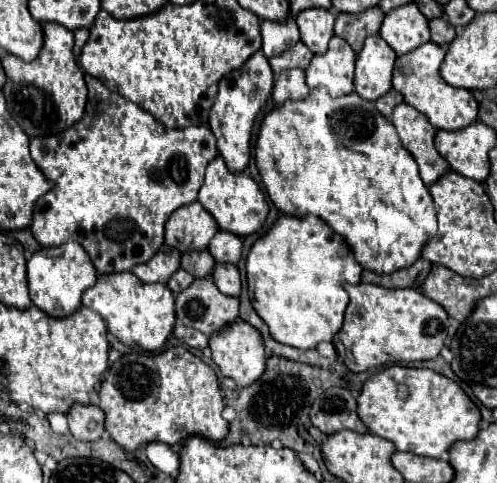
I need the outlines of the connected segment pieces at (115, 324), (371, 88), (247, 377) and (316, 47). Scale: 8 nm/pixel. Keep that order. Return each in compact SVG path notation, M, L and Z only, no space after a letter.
M116 272L116 274L98 274L98 280L92 288L82 294L82 306L96 310L104 322L108 332L112 332L122 344L130 348L140 348L144 352L156 352L164 346L168 336L172 334L176 316L174 316L174 294L168 290L166 284L144 284L132 272Z
M368 36L364 40L364 48L356 54L356 70L354 70L354 90L366 100L378 100L392 88L392 68L396 62L396 52L378 36Z
M244 320L232 322L232 326L224 326L224 330L218 330L216 334L210 334L208 346L212 350L212 360L220 368L222 376L232 378L240 388L250 386L256 382L256 378L262 376L264 366L266 366L266 352L264 352L264 342L260 332L250 326Z
M308 8L308 10L302 10L302 12L296 16L296 22L298 22L298 28L300 28L300 40L302 40L314 54L324 54L324 50L328 50L330 38L334 36L334 32L332 32L334 20L336 20L336 16L334 16L330 10L324 10L324 8Z

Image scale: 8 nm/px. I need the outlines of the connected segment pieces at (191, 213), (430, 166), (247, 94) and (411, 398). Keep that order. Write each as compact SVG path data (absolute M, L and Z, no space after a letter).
M192 202L168 218L164 226L164 242L180 252L204 250L216 232L218 226L210 214L198 202Z
M404 102L394 108L392 124L398 130L404 148L416 160L424 184L434 184L448 170L448 162L434 148L436 128L428 124L428 118L424 114Z
M262 50L252 54L252 58L248 58L238 70L232 70L218 82L218 94L214 98L214 104L212 104L212 110L208 116L208 124L210 124L212 134L216 136L218 152L224 158L228 170L232 170L232 172L244 172L248 166L252 126L254 126L258 112L270 98L272 86L274 86L272 68L268 64L268 58L264 58Z
M394 364L368 378L356 402L358 416L366 428L372 434L392 442L400 452L444 458L454 442L472 440L478 432L480 412L476 404L456 382L430 368L410 372L410 368Z

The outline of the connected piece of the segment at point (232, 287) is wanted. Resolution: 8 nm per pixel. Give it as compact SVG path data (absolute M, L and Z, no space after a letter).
M216 262L212 270L212 280L216 282L220 292L228 296L240 296L242 284L240 284L240 274L236 266L224 266L222 262Z

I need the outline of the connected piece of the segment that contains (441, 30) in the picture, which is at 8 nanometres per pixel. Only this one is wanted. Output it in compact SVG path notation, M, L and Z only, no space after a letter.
M434 18L428 22L430 26L430 38L432 42L440 44L442 48L448 48L448 44L456 38L456 28L448 24L444 18Z

